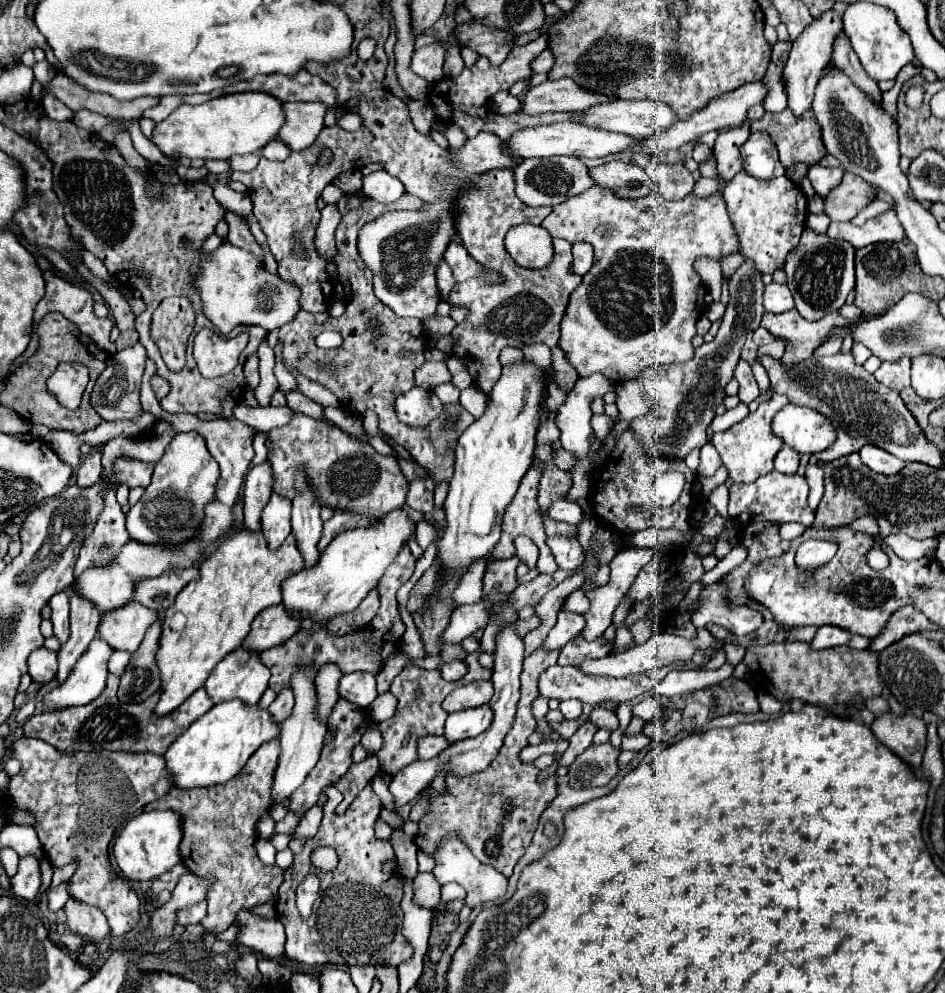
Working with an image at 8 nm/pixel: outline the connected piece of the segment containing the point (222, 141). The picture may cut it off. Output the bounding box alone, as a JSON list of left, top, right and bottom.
[152,92,284,160]

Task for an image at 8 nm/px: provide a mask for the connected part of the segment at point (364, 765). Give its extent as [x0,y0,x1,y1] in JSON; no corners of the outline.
[334,754,380,814]

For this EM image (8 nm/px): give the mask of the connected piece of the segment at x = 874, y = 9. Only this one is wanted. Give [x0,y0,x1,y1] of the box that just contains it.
[844,2,914,82]

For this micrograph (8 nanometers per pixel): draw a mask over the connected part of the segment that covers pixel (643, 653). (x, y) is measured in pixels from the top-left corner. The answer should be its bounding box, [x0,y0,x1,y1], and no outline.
[578,628,718,678]

